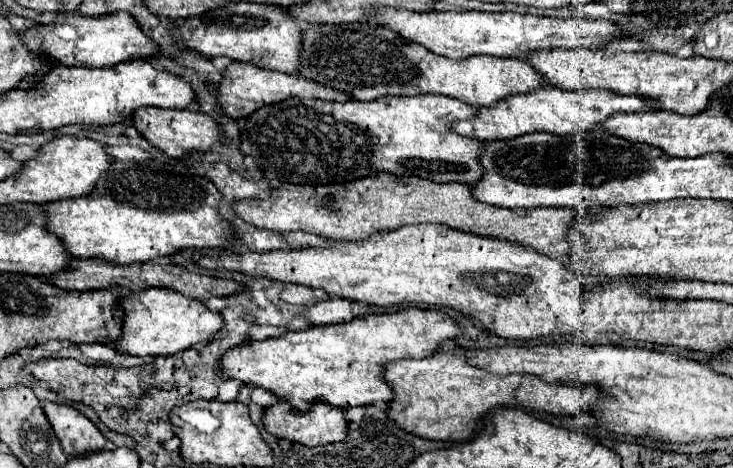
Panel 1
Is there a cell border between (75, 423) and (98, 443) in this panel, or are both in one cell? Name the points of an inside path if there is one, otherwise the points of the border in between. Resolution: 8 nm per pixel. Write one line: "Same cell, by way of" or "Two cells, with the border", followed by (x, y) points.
Same cell, by way of (96, 438)

